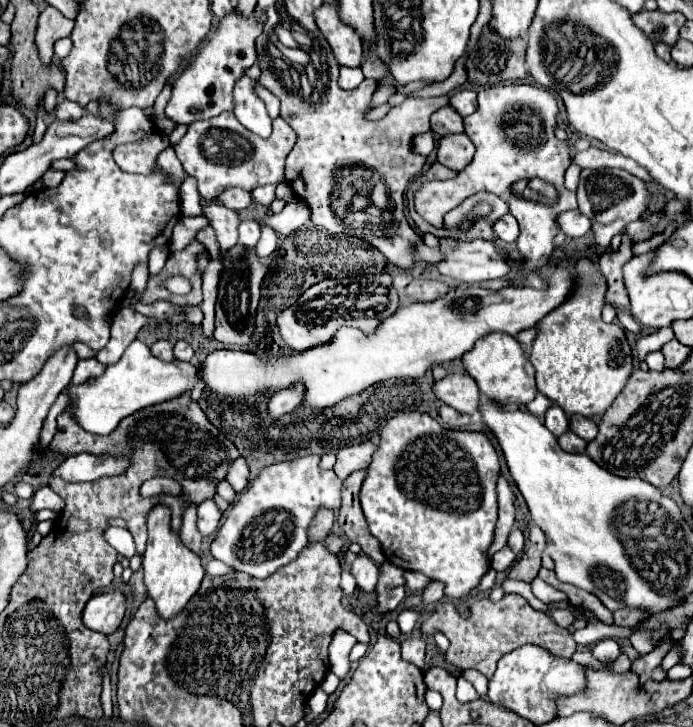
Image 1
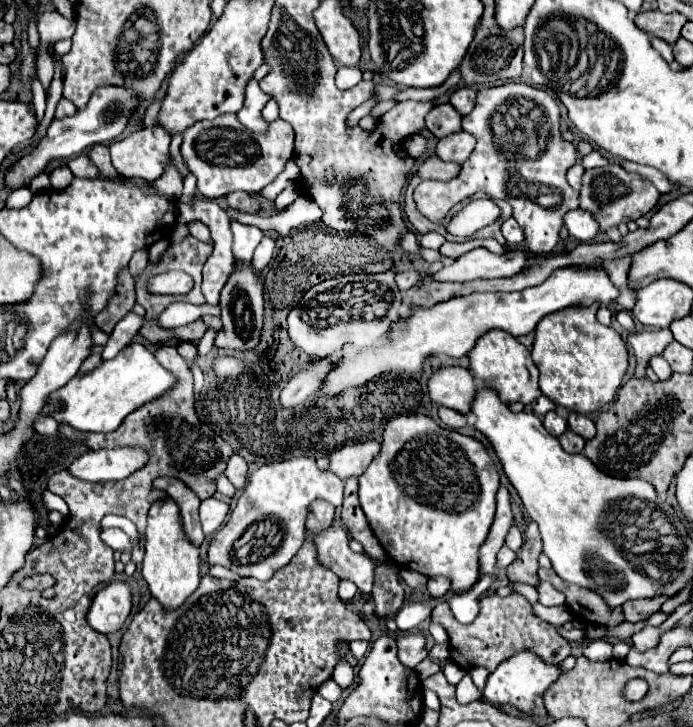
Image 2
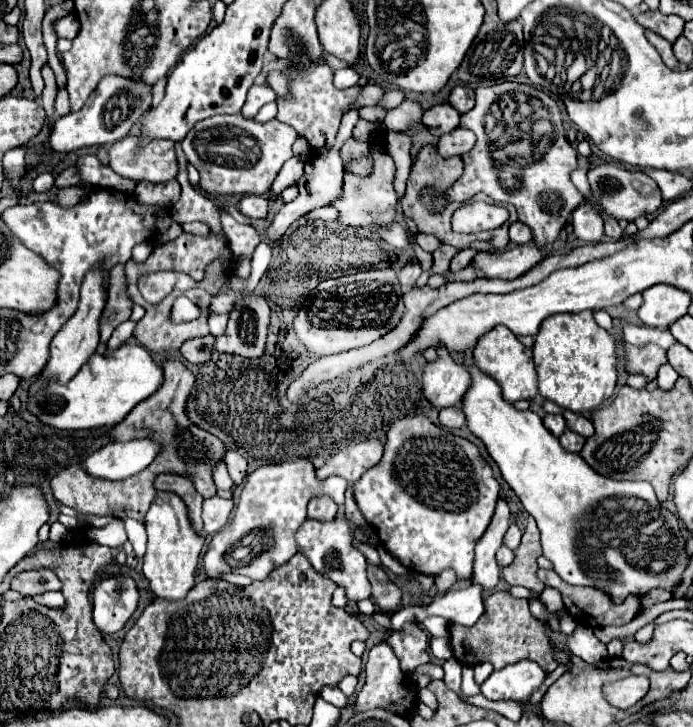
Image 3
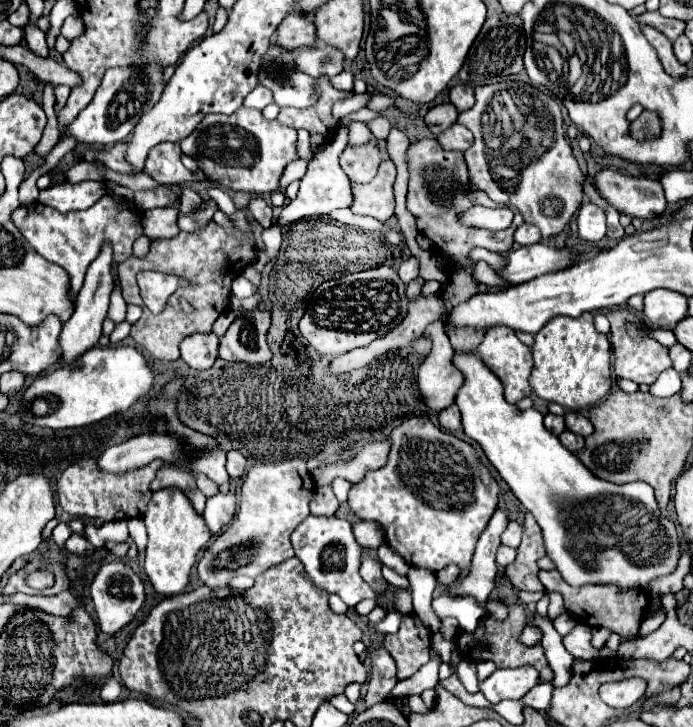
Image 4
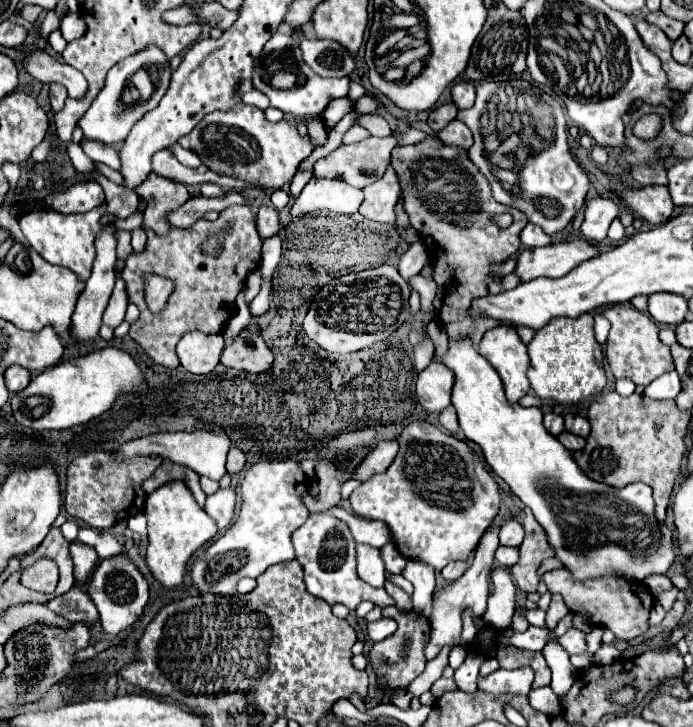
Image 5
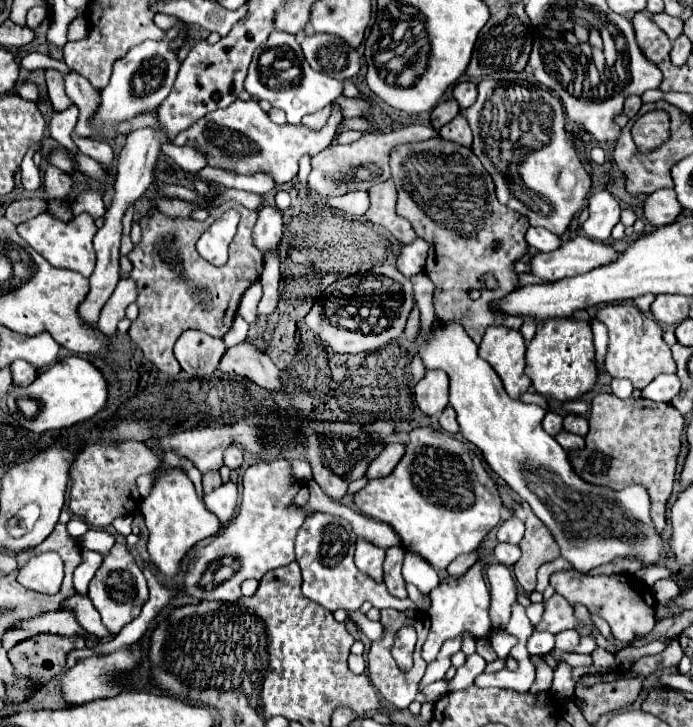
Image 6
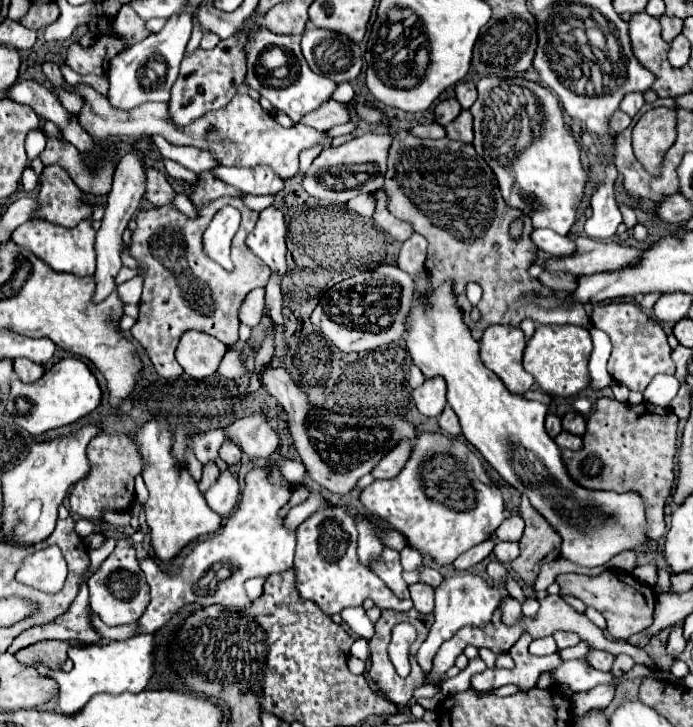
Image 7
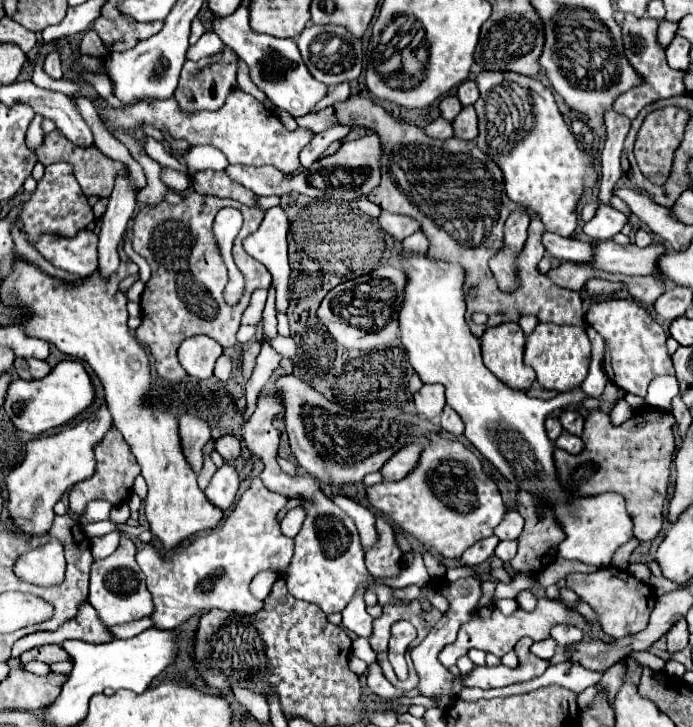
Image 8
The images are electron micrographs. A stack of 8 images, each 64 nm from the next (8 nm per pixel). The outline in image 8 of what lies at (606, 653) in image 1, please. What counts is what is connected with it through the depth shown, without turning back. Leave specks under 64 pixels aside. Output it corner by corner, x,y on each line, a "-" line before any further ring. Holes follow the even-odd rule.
562,624
562,626
554,626
552,628
552,638
558,642
560,648
566,648
566,646
578,644
584,636
582,636
582,632
578,632
578,628

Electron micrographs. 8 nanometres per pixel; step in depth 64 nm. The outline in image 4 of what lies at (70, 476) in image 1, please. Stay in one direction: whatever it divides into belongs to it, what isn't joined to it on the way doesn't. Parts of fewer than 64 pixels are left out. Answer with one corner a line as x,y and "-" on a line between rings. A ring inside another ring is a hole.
140,434
122,444
106,448
98,458
96,466
108,474
126,474
144,468
156,458
176,462
180,458
180,442
170,434

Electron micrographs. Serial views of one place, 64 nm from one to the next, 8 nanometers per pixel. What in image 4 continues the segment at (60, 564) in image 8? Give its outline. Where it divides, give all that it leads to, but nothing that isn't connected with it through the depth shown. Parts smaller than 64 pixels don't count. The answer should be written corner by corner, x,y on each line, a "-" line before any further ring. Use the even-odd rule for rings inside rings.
32,572
32,574
28,576
28,584
30,584
32,588
42,590
42,588
52,586
52,584
54,584
54,578
52,578
52,574
48,574
48,572

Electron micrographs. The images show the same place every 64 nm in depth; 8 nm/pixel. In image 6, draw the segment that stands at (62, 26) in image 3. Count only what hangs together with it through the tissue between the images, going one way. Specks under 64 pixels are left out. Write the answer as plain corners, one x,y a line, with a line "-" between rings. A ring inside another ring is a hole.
78,16
68,26
68,40
82,40
90,30
90,24
84,16

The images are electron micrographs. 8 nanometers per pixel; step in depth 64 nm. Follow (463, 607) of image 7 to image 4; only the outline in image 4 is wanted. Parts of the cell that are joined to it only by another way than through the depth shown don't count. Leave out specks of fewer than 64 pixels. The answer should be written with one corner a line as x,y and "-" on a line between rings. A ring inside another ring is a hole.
498,508
490,524
478,538
470,572
456,588
450,588
452,594
472,594
478,602
486,602
489,599
498,576
496,552
500,546
500,536
506,530
506,526
508,514
504,508
-
444,618
444,620
442,620
440,632
442,632
442,636
444,636
446,640
454,640
454,636
458,634
458,630
460,630
460,626
458,626
458,622
456,622
454,618

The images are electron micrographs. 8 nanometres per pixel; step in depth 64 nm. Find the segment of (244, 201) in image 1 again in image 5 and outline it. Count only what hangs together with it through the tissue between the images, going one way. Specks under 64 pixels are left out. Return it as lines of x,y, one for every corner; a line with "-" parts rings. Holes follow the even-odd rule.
260,206
258,208
258,228
260,228
260,238
268,238
272,234
278,234
278,212
270,206

